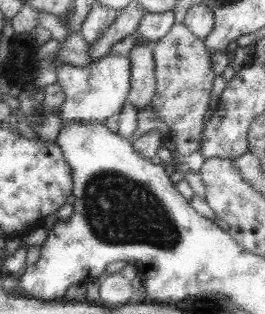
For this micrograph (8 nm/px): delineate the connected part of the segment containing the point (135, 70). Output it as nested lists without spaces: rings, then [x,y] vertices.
[[[140,40],[129,56],[132,62],[132,87],[127,102],[138,109],[145,109],[153,102],[157,92],[153,45]]]

